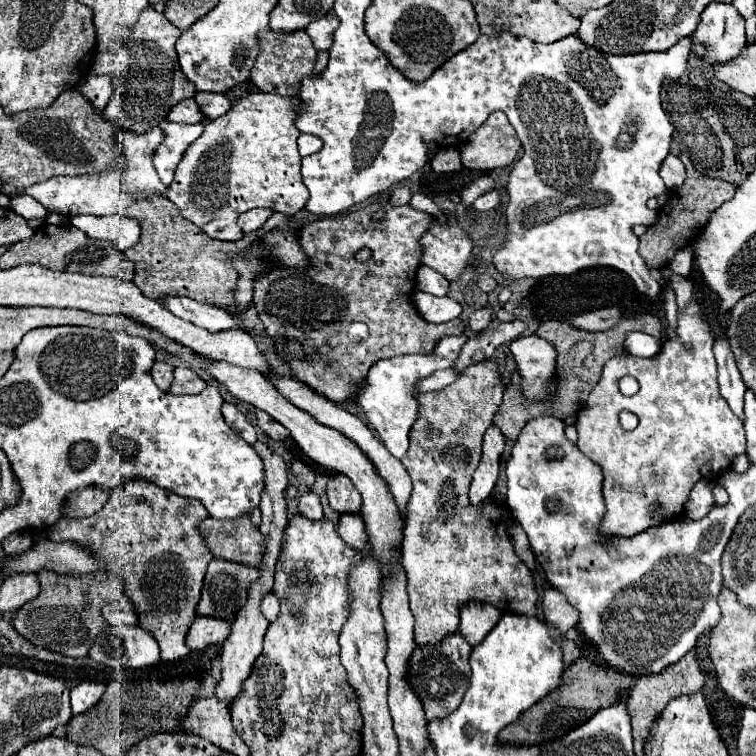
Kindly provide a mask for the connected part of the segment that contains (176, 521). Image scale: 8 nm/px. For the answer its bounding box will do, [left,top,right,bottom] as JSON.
[48,480,214,660]

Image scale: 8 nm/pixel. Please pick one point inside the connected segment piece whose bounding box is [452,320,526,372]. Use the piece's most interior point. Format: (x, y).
(481, 347)

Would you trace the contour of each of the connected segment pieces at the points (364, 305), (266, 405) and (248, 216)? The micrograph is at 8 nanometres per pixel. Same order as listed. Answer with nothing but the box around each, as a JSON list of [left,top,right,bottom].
[[252,200,466,404],[208,362,402,568],[238,208,272,234]]

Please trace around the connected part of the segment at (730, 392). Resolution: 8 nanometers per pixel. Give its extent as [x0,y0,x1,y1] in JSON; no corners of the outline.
[714,336,746,420]

